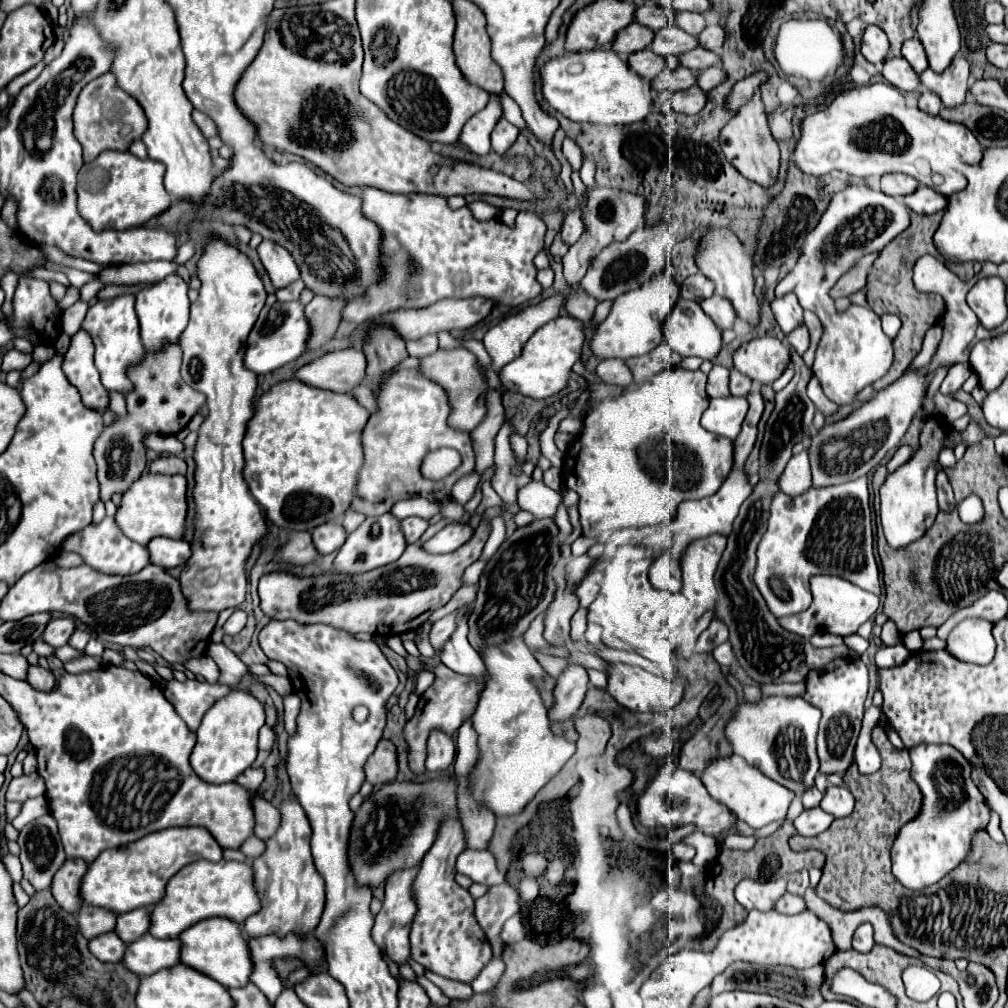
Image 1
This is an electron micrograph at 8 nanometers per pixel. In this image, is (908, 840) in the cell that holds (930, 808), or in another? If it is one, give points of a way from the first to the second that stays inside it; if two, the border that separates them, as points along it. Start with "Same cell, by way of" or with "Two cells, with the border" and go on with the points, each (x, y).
Same cell, by way of (922, 826)

